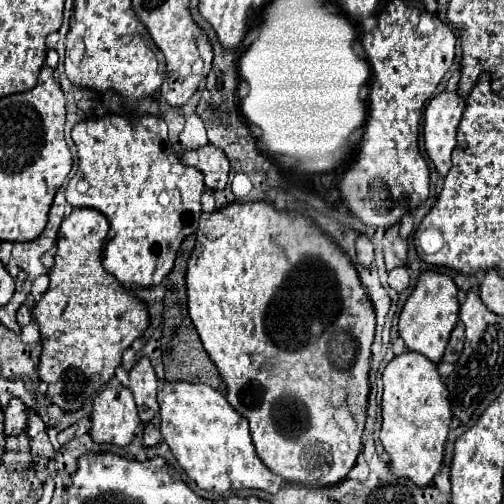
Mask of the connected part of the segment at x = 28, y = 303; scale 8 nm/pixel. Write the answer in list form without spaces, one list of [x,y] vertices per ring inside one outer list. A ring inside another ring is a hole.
[[[28,295],[26,297],[26,301],[22,303],[22,307],[18,309],[18,323],[24,327],[24,325],[28,325],[30,321],[32,321],[32,309],[34,309],[34,305],[36,305],[36,301],[34,301],[34,297],[32,295]]]

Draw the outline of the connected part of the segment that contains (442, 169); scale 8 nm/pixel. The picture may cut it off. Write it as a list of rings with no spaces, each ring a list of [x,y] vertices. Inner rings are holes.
[[[440,93],[436,95],[426,111],[424,111],[424,149],[430,157],[430,161],[434,163],[436,171],[440,177],[446,177],[452,161],[450,161],[450,153],[456,145],[456,129],[458,129],[458,123],[460,123],[460,117],[462,117],[462,111],[464,111],[464,99],[458,95],[458,93]]]

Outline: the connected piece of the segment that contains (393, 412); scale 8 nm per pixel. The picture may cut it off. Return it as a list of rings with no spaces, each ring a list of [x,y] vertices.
[[[406,351],[394,357],[382,375],[382,431],[380,439],[390,455],[390,471],[398,477],[408,477],[418,487],[426,487],[440,471],[444,459],[444,445],[452,421],[448,393],[440,381],[438,367],[424,355]]]

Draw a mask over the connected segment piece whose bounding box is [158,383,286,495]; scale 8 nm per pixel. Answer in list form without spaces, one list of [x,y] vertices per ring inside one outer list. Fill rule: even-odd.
[[[166,383],[158,391],[162,437],[174,453],[180,467],[200,489],[226,493],[238,489],[264,489],[276,495],[286,483],[272,473],[258,457],[248,421],[236,413],[226,401],[226,395],[204,383]]]

